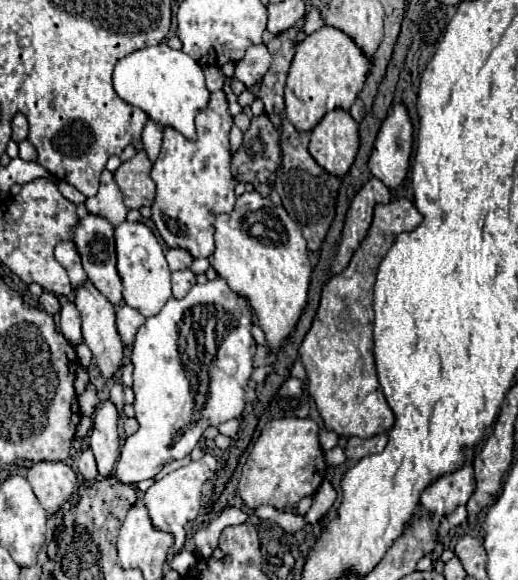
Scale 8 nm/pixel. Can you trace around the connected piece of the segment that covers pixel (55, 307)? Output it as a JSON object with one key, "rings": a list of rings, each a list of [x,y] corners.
{"rings":[[[46,291],[46,293],[40,297],[40,303],[42,303],[44,311],[50,313],[50,315],[54,315],[54,313],[60,311],[60,303],[58,303],[58,297],[56,297],[54,293],[48,293],[48,291]]]}

